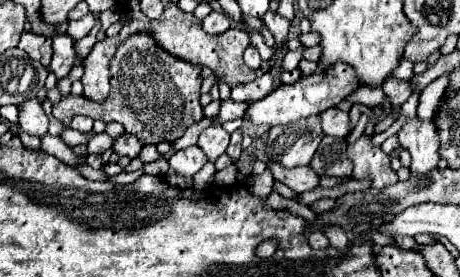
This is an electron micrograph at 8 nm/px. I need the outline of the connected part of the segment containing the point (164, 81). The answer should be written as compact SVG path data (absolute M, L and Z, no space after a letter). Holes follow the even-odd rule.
M139 32L137 36L125 40L111 60L111 94L105 102L93 102L89 98L71 94L67 98L61 98L61 102L53 106L53 116L59 118L65 126L69 126L71 118L76 115L105 122L115 120L125 126L125 132L137 136L143 144L159 144L163 140L175 142L191 124L203 118L203 108L199 104L199 72L201 66L193 66L167 54L155 44L149 34ZM103 104L111 106L111 116L103 114Z

